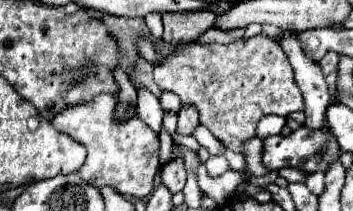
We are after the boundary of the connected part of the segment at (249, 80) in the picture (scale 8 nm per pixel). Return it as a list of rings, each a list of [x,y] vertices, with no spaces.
[[[255,35],[229,45],[219,45],[219,43],[199,45],[197,41],[181,45],[173,53],[169,53],[163,63],[155,65],[155,83],[161,91],[171,91],[179,95],[183,107],[193,105],[197,109],[197,97],[199,97],[201,111],[205,113],[199,115],[199,123],[205,125],[227,149],[237,153],[243,153],[243,143],[255,137],[255,129],[261,117],[265,115],[287,117],[295,111],[303,111],[303,97],[293,81],[293,69],[287,61],[287,55],[283,53],[281,45],[269,39],[267,35]]]

